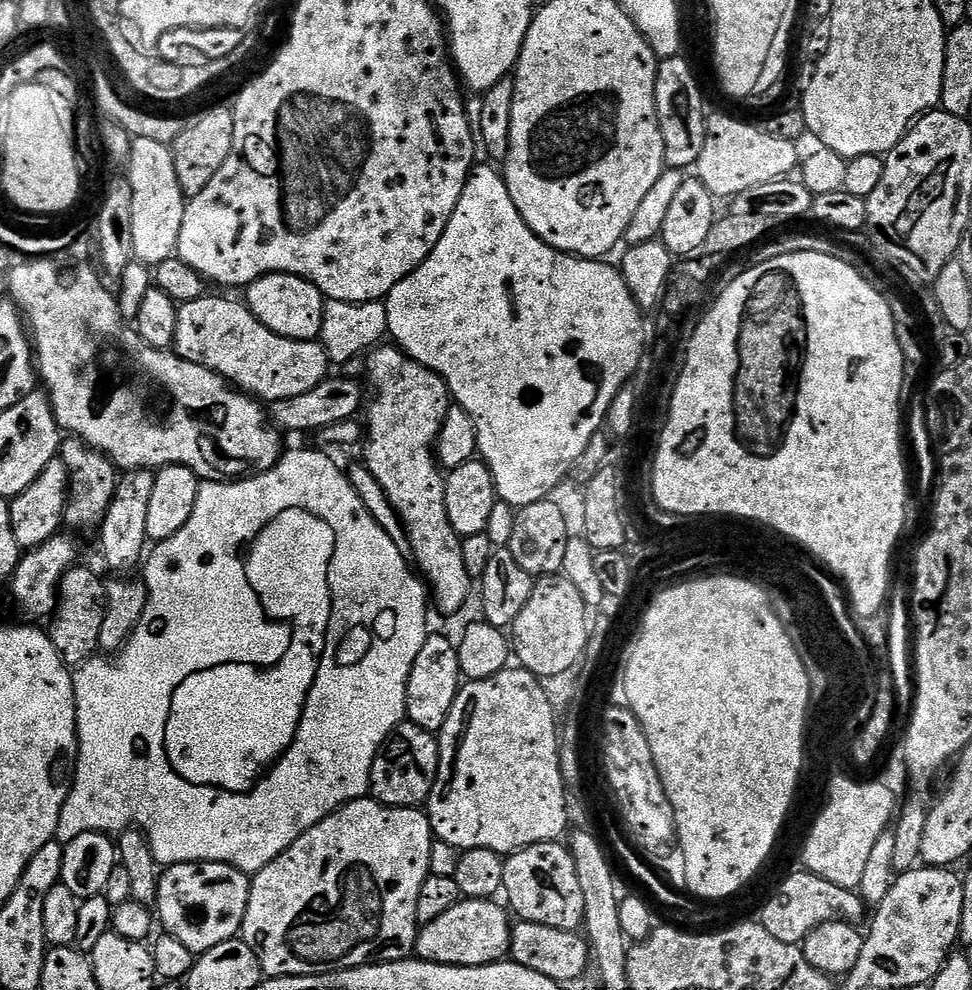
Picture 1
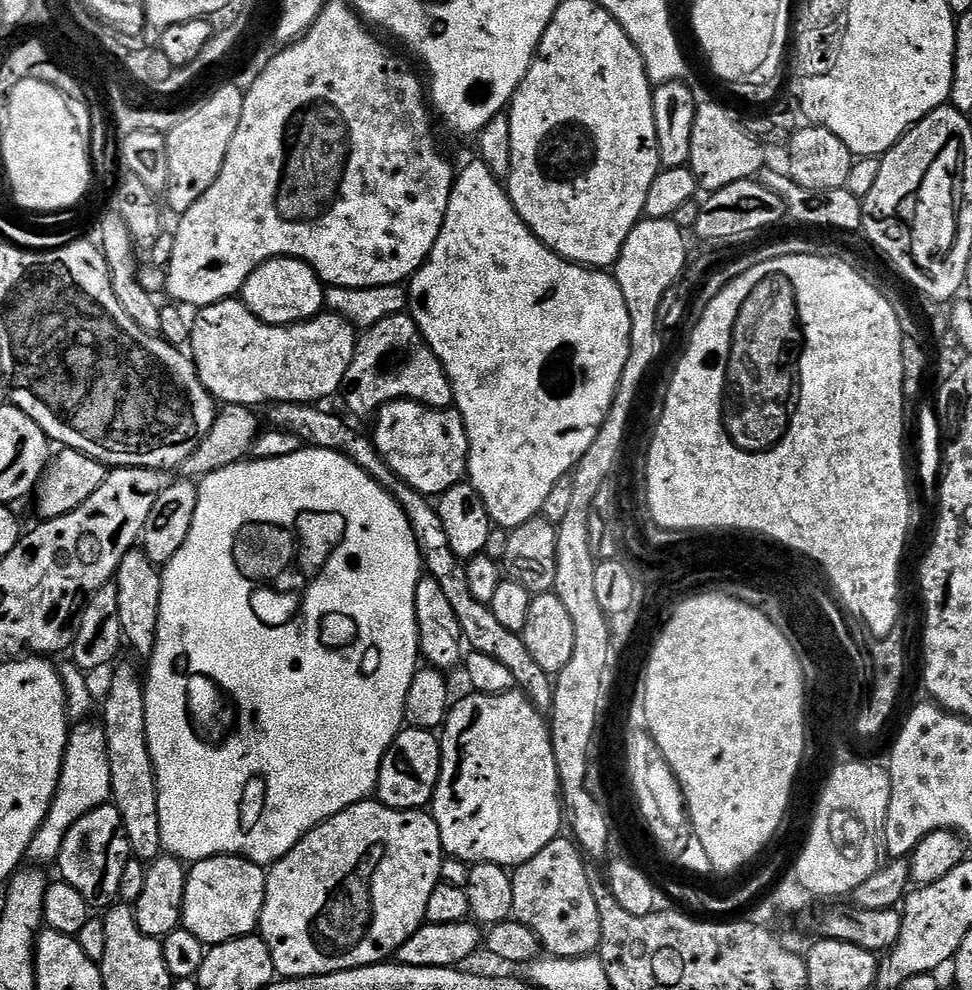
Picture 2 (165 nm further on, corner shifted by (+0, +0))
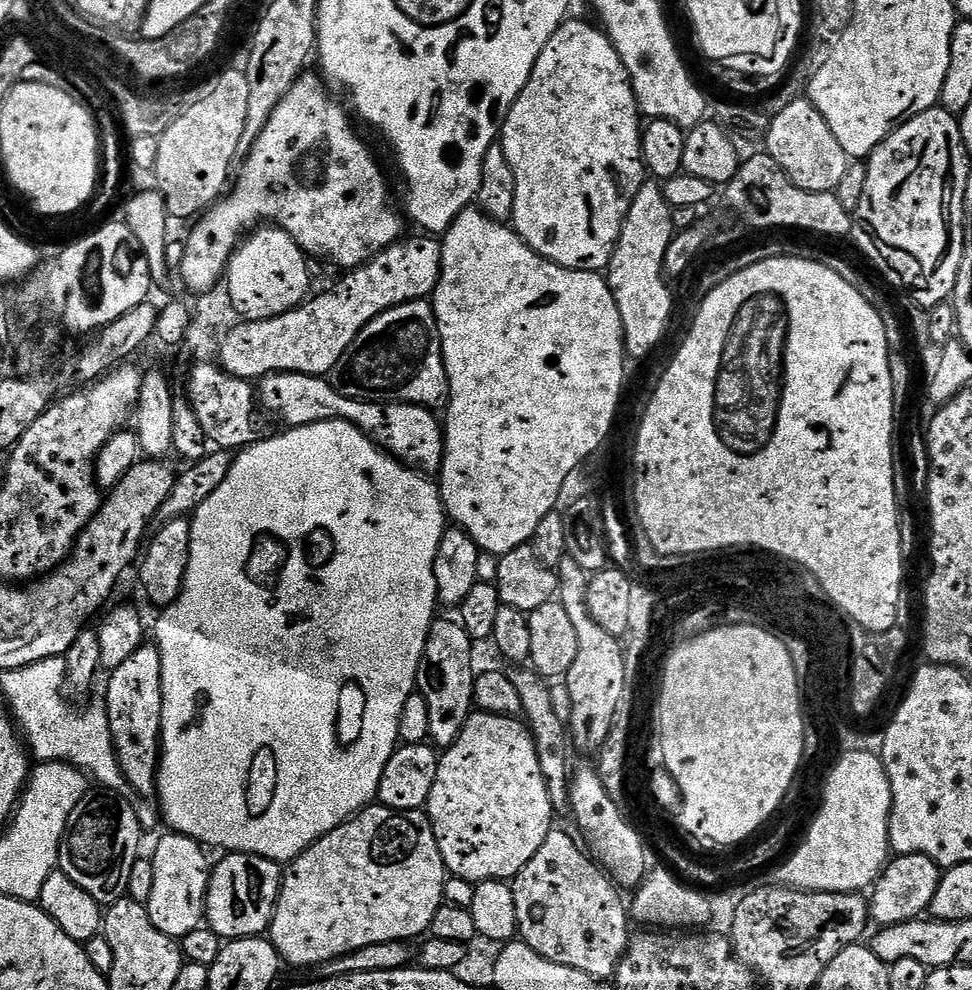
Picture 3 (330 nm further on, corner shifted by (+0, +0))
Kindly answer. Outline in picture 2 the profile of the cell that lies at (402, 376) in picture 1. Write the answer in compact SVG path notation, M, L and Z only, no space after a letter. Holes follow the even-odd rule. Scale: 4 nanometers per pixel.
M411 315L387 317L356 341L356 353L344 375L342 397L356 416L368 416L395 400L416 400L427 408L453 407L452 384Z

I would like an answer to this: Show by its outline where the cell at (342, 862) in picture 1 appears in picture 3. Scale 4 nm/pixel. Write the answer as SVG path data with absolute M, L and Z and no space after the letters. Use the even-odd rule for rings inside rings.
M369 806L287 865L280 885L280 899L272 915L271 942L280 953L281 961L296 968L323 966L378 942L412 942L415 936L431 929L440 905L445 903L444 876L446 869L436 832L423 811L399 812Z

